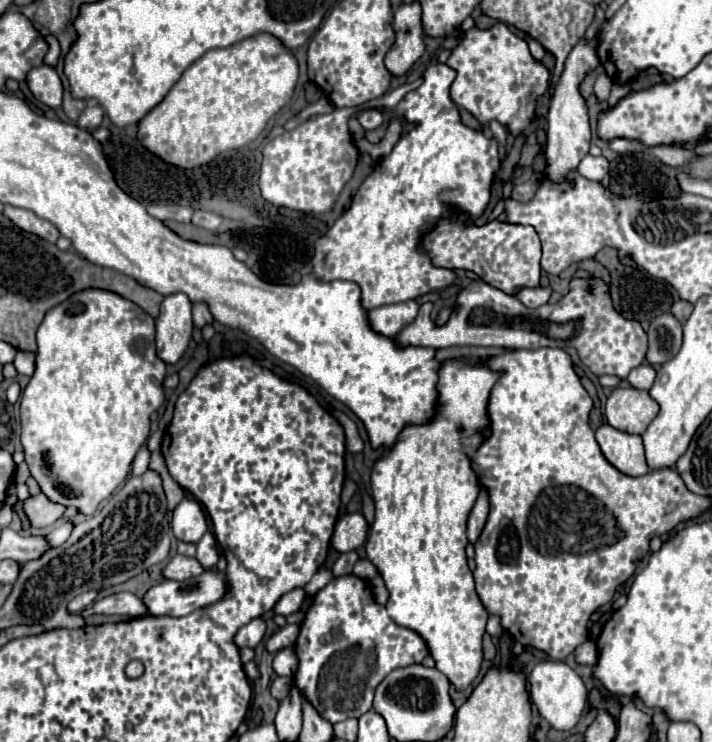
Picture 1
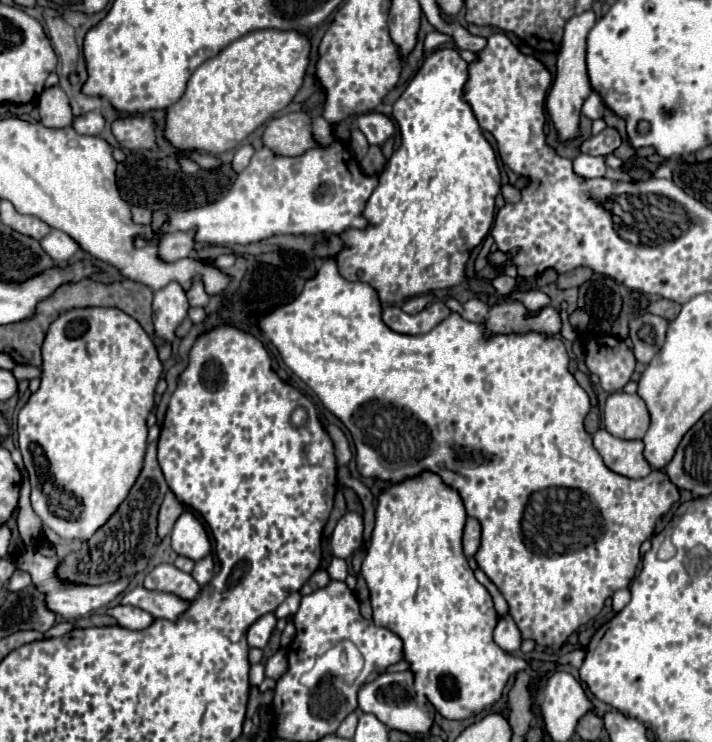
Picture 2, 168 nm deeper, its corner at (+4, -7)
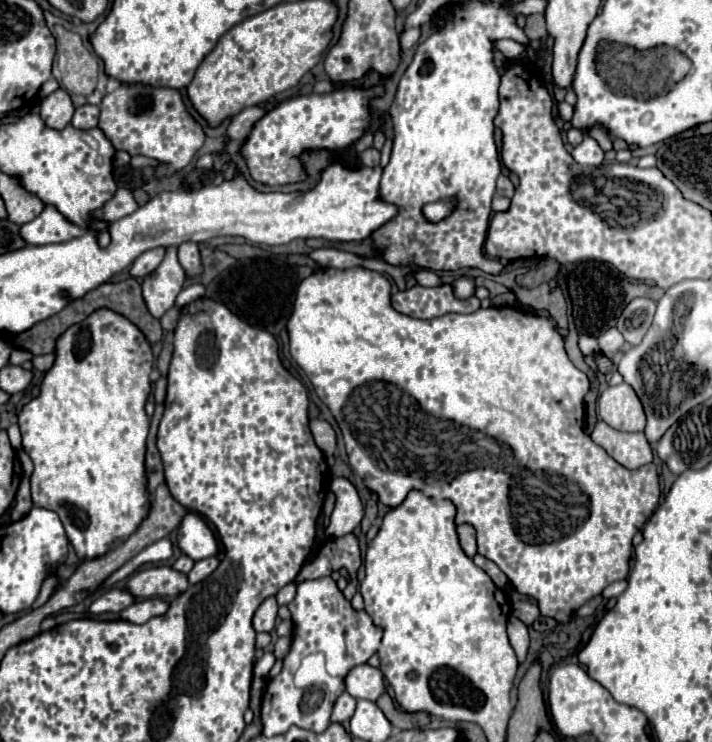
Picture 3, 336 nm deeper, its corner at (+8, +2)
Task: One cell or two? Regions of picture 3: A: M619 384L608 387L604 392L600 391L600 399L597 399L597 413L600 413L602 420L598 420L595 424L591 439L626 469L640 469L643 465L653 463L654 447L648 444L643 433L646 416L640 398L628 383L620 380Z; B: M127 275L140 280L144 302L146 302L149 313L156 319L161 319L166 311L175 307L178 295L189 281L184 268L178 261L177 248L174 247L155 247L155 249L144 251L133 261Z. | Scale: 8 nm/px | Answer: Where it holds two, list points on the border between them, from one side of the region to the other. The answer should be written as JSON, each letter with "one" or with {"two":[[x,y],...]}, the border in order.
{"A":{"two":[[600,420],[618,430],[642,432]]},"B":{"two":[[167,248],[158,266],[139,279]]}}

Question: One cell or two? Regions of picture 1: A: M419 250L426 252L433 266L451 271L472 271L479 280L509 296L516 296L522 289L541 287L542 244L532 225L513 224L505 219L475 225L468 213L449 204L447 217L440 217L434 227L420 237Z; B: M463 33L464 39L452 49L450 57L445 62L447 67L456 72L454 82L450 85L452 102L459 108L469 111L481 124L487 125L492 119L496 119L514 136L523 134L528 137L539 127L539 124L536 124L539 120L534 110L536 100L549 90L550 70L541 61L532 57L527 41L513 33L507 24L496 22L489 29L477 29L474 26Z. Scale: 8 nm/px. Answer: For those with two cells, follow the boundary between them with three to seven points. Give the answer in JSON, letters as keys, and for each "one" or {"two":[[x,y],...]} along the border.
{"A":"one","B":"one"}

